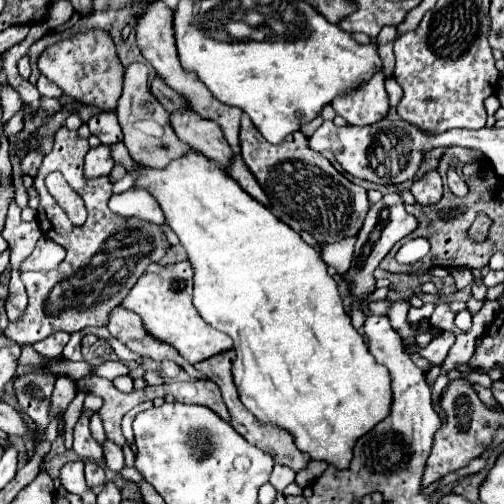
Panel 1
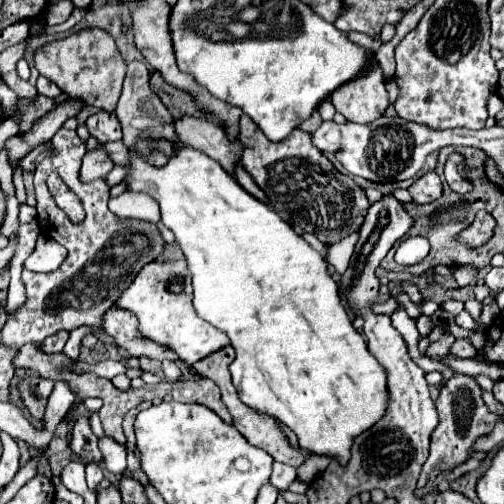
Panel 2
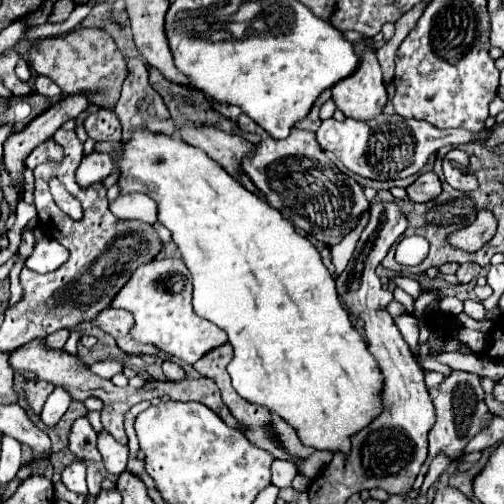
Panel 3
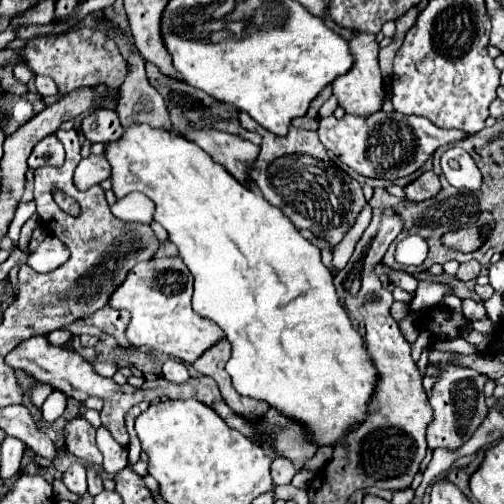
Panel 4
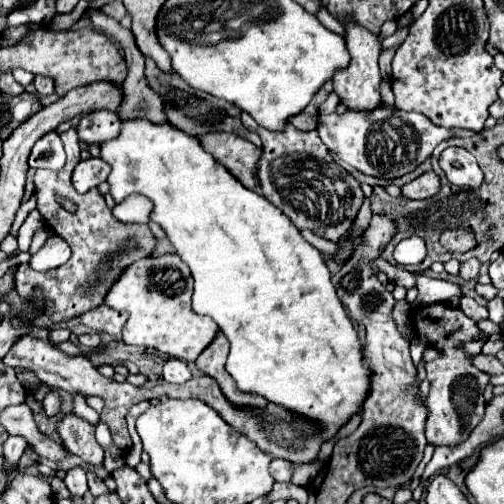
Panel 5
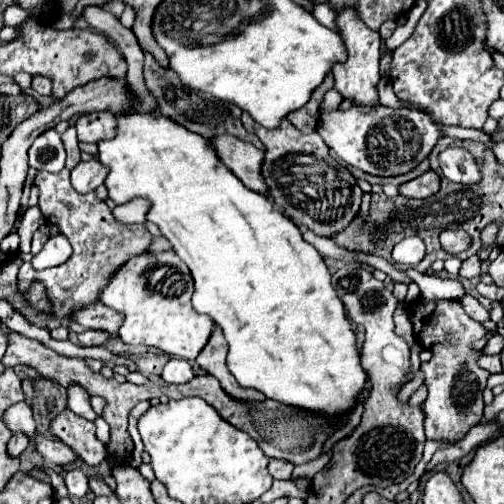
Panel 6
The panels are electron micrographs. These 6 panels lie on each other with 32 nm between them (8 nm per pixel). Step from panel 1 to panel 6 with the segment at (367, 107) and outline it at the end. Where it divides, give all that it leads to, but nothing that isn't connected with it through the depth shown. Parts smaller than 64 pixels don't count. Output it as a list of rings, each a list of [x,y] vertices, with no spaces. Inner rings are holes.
[[[342,8],[340,12],[336,12],[336,26],[338,26],[338,34],[346,46],[348,58],[344,62],[334,64],[334,78],[336,78],[334,88],[344,98],[356,100],[358,106],[372,106],[378,102],[378,96],[376,96],[376,84],[380,80],[380,72],[378,72],[380,50],[378,48],[380,48],[382,40],[378,36],[378,32],[364,26],[364,20],[360,20],[360,14],[356,8]]]

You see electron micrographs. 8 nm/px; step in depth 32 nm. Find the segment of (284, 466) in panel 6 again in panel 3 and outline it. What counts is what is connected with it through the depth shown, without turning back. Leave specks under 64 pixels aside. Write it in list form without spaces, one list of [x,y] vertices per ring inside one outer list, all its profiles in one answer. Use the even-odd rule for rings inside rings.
[[[274,460],[274,464],[272,464],[272,484],[274,486],[278,486],[278,488],[290,486],[296,474],[298,474],[298,468],[292,462]]]

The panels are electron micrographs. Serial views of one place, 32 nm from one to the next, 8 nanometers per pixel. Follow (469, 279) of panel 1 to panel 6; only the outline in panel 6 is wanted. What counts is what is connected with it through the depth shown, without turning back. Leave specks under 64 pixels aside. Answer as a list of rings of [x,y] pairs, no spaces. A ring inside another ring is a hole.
[[[476,254],[476,256],[470,256],[468,260],[464,260],[462,262],[462,268],[460,268],[460,276],[462,278],[476,278],[476,276],[480,276],[480,256]]]

